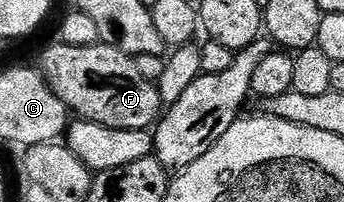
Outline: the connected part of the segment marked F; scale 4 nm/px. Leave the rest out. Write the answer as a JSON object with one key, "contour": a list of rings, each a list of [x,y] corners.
{"contour":[[[62,40],[56,43],[42,52],[39,68],[50,88],[82,121],[119,131],[146,130],[160,121],[165,110],[161,94],[156,83],[140,75],[130,55],[102,42],[81,46]]]}

